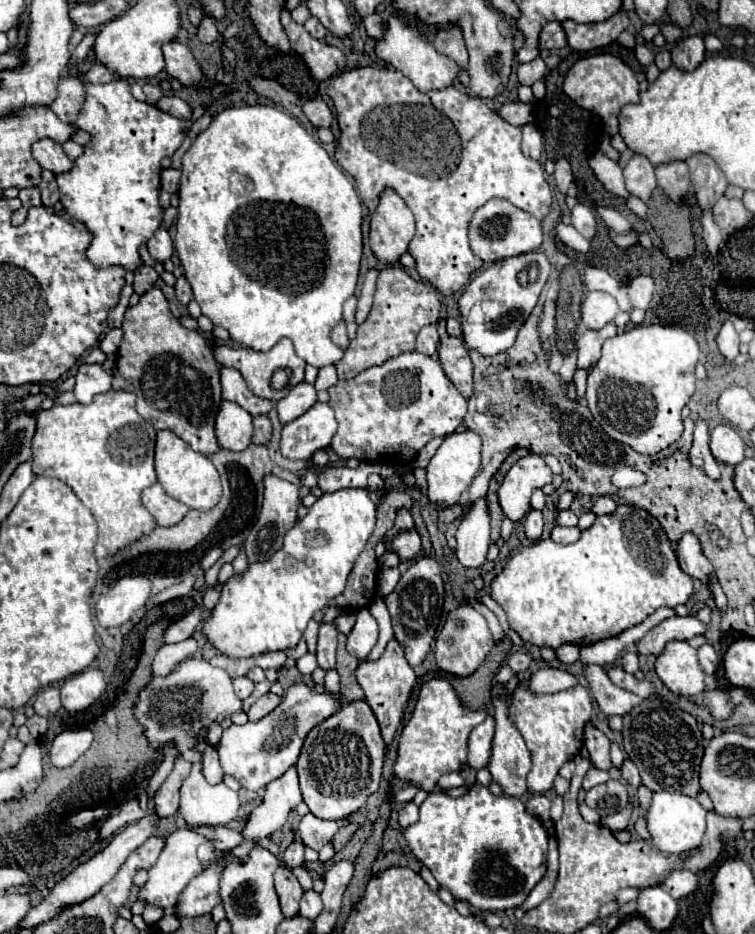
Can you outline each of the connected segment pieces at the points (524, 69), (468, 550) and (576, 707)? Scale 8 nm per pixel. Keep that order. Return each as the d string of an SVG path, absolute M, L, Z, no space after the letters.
M536 58L532 62L518 66L518 80L520 80L520 84L526 84L526 86L532 86L544 74L546 74L546 64L542 58Z
M484 498L476 500L470 506L470 512L458 526L456 540L456 556L460 564L464 564L466 568L480 568L486 562L490 546L490 518L486 512Z
M530 678L520 680L510 704L510 718L522 732L526 746L532 754L532 770L528 772L528 792L538 794L554 786L554 778L558 776L560 766L566 760L574 758L584 746L584 726L590 716L592 700L590 692L584 686L570 688L558 694L536 694L530 690Z

